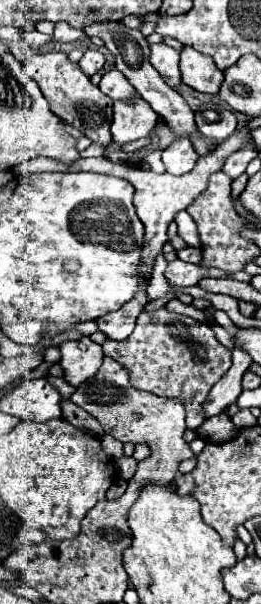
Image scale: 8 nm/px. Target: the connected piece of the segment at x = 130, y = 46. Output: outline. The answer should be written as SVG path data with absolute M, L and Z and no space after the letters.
M95 21L95 23L91 23L91 25L85 25L83 27L83 33L87 35L87 37L99 37L103 43L105 43L105 47L115 55L115 67L129 79L129 83L141 93L141 97L151 105L151 109L157 113L157 115L161 115L167 123L169 123L169 127L177 133L177 137L185 137L185 135L189 135L189 133L195 133L197 131L197 127L195 127L195 123L193 123L193 111L191 111L191 107L187 105L187 101L175 91L175 89L171 89L165 81L163 81L163 77L153 69L153 65L149 63L149 43L147 43L147 39L141 35L141 31L135 31L135 29L129 29L129 27L125 27L121 21Z

